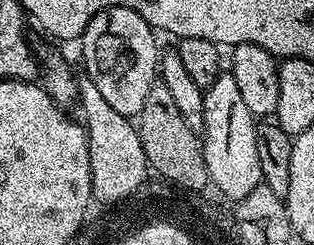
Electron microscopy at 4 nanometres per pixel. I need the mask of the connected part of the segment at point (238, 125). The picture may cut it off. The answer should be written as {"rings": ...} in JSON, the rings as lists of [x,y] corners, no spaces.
{"rings":[[[220,74],[212,86],[202,93],[204,102],[204,128],[200,133],[200,149],[207,155],[209,172],[225,188],[229,197],[243,200],[256,186],[262,183],[260,174],[260,154],[256,151],[256,117],[248,110],[240,89],[236,87],[236,78],[229,74]]]}

